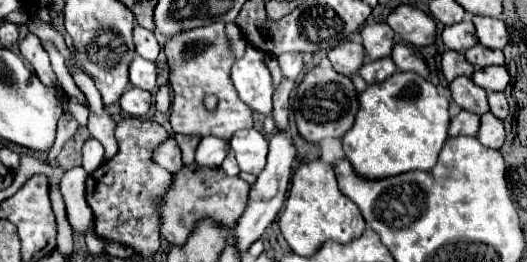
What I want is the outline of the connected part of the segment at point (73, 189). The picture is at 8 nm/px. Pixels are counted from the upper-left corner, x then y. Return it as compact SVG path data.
M70 167L60 179L60 191L66 203L68 221L74 231L86 233L86 227L92 223L94 215L86 203L86 177L88 173L82 167Z

